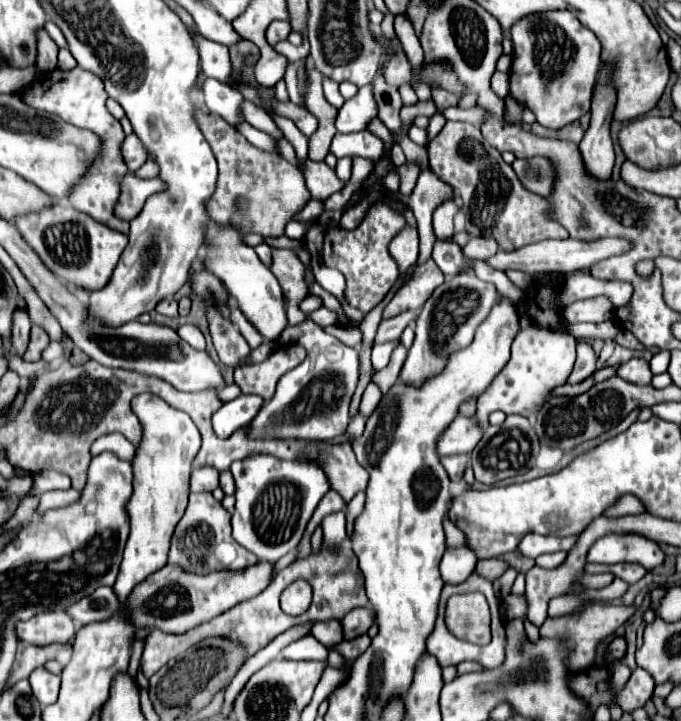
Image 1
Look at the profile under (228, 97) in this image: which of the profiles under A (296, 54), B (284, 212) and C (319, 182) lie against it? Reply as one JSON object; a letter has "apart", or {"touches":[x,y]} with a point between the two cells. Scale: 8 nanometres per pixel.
{"A":"apart","B":{"touches":[225,120]},"C":"apart"}

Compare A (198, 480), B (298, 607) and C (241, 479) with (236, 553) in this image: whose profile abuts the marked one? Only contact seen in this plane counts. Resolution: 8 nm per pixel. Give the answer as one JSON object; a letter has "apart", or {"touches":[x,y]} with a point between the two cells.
{"A":{"touches":[200,492]},"B":"apart","C":{"touches":[239,543]}}

